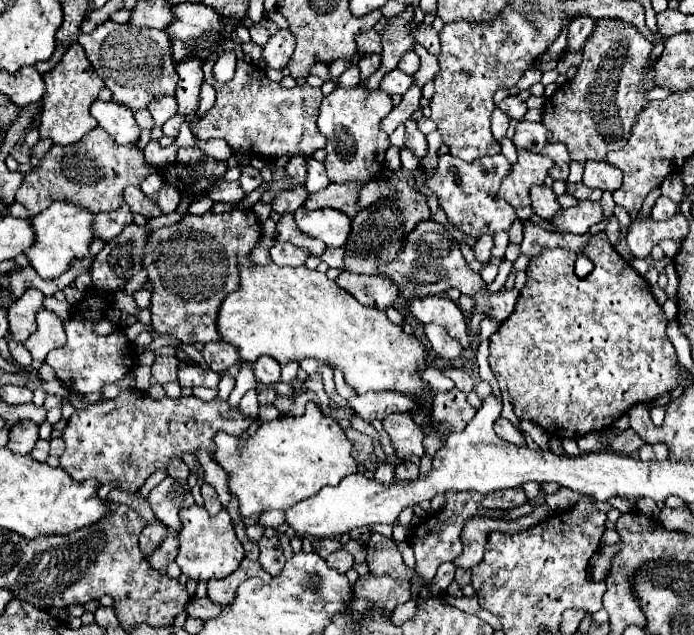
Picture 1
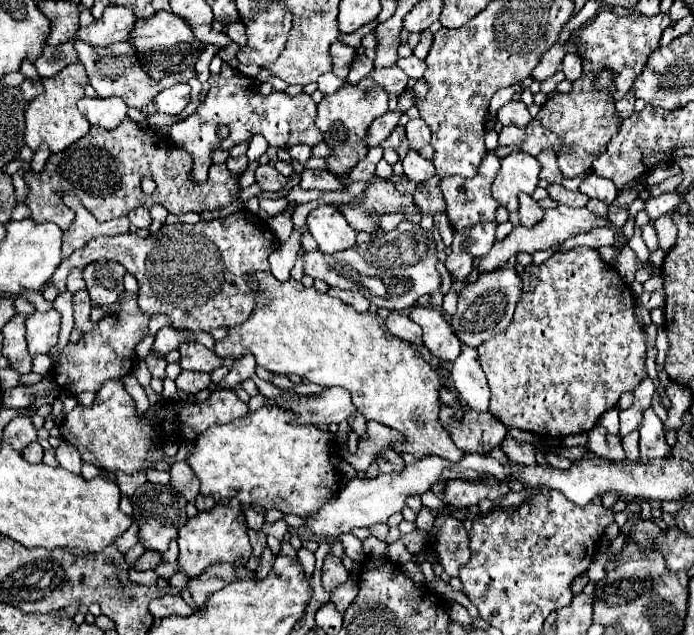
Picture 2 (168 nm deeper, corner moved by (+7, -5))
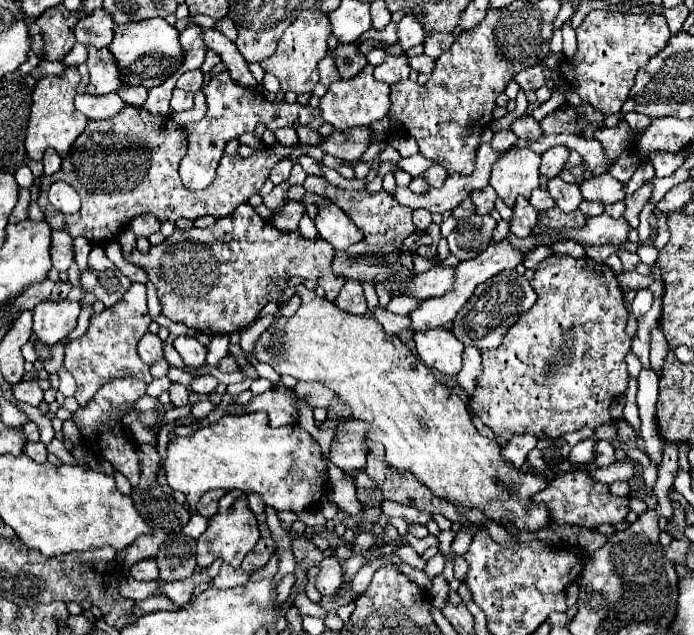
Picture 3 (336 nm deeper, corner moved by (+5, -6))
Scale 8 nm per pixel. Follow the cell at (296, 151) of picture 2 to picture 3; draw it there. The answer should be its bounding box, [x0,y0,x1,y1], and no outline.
[296,126,322,148]

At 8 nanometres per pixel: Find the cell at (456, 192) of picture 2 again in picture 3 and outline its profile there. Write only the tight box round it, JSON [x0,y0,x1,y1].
[470,186,496,214]

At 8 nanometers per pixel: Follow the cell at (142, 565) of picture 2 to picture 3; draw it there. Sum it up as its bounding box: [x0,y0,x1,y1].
[130,558,158,580]

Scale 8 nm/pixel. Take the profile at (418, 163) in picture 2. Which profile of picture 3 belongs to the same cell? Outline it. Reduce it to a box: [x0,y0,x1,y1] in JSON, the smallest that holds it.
[422,164,448,188]

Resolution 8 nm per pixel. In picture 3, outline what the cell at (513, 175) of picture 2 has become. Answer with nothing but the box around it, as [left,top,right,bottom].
[490,148,540,208]

